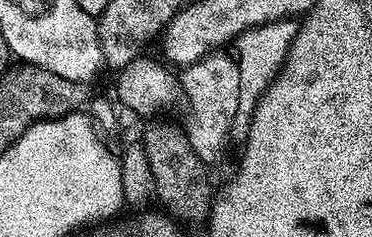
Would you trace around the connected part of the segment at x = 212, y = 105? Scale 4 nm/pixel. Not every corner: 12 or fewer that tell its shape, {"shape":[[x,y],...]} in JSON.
{"shape":[[211,53],[181,72],[196,157],[226,155],[240,101],[238,64]]}

